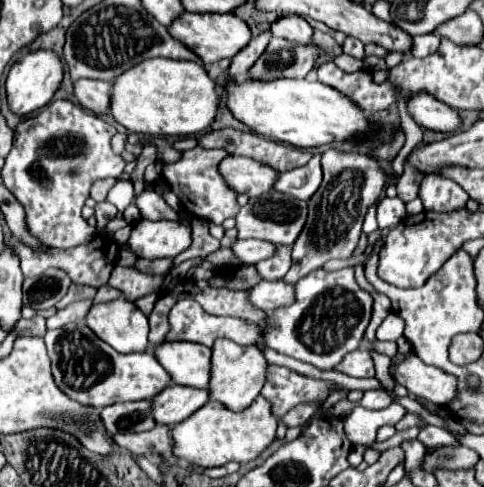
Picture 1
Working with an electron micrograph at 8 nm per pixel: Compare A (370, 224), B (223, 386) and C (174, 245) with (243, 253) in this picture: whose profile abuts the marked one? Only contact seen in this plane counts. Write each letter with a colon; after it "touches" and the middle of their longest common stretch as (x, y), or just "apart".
A: apart
B: apart
C: apart

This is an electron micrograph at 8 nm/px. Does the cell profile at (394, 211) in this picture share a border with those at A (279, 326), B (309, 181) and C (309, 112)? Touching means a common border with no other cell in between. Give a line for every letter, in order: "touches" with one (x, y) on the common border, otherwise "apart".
A: apart
B: apart
C: apart

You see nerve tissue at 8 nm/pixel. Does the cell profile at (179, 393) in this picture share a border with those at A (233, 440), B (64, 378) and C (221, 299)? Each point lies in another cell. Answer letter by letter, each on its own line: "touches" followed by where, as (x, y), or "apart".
A: touches (190, 415)
B: touches (160, 391)
C: apart

